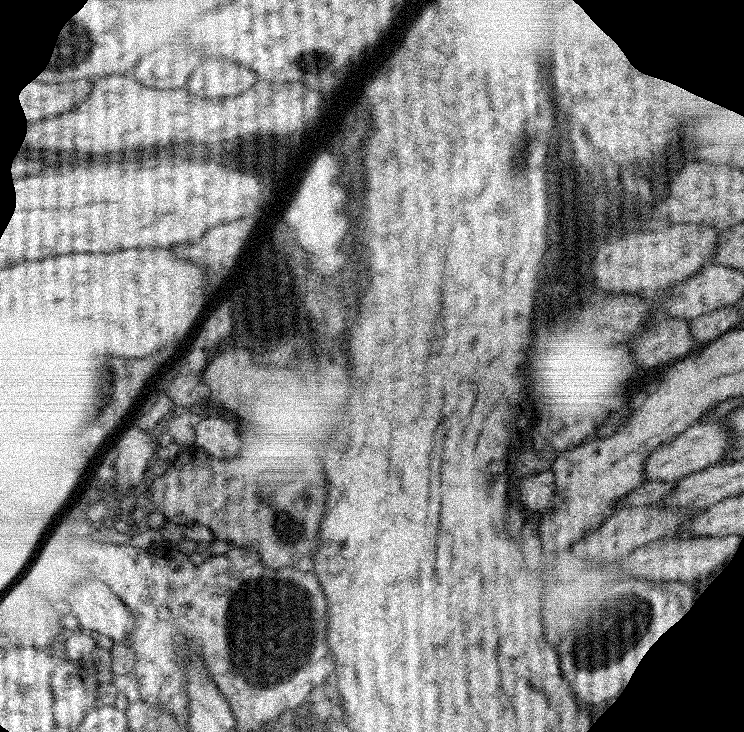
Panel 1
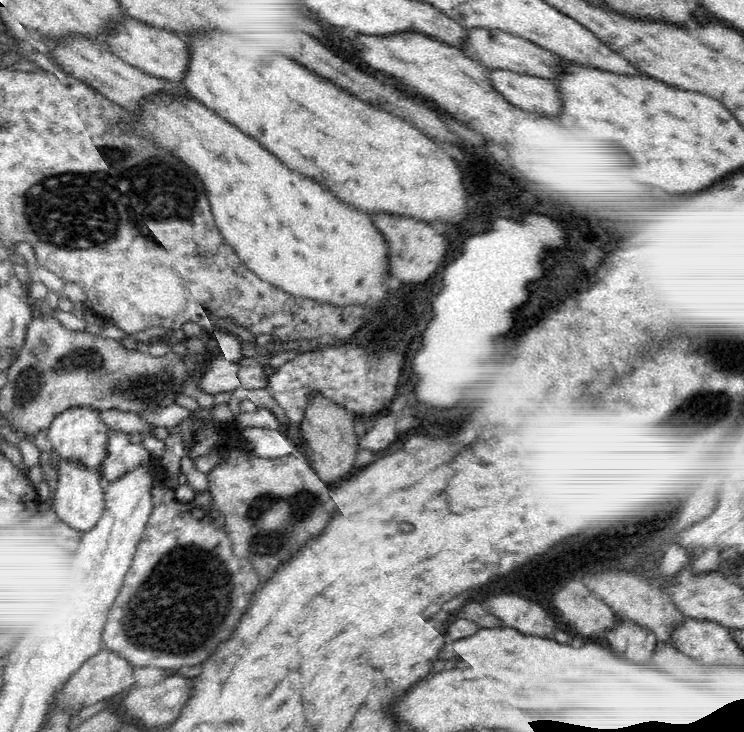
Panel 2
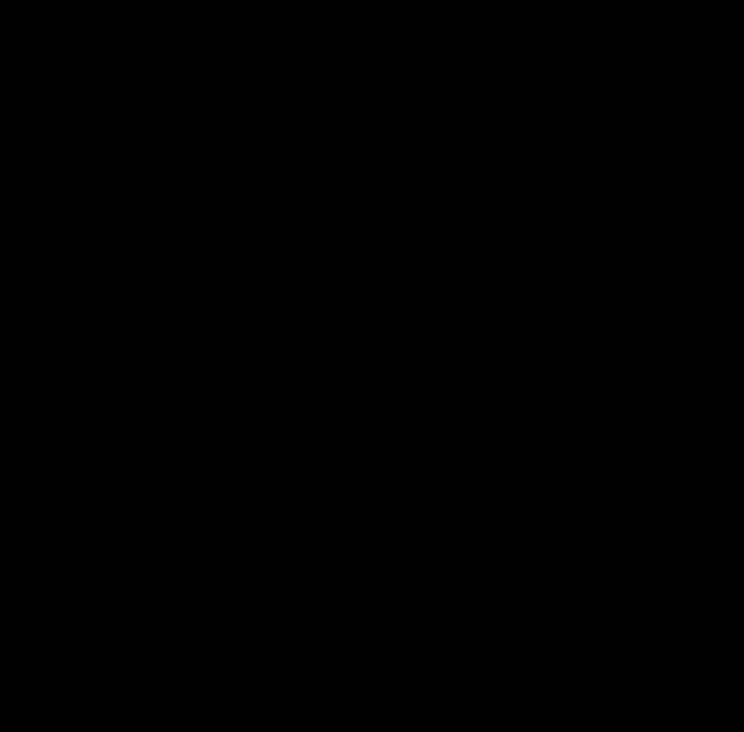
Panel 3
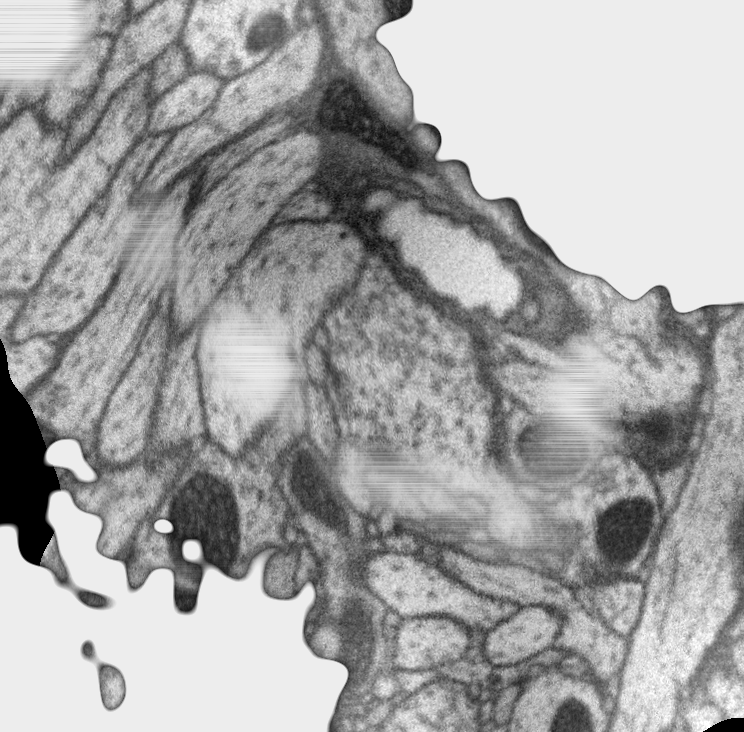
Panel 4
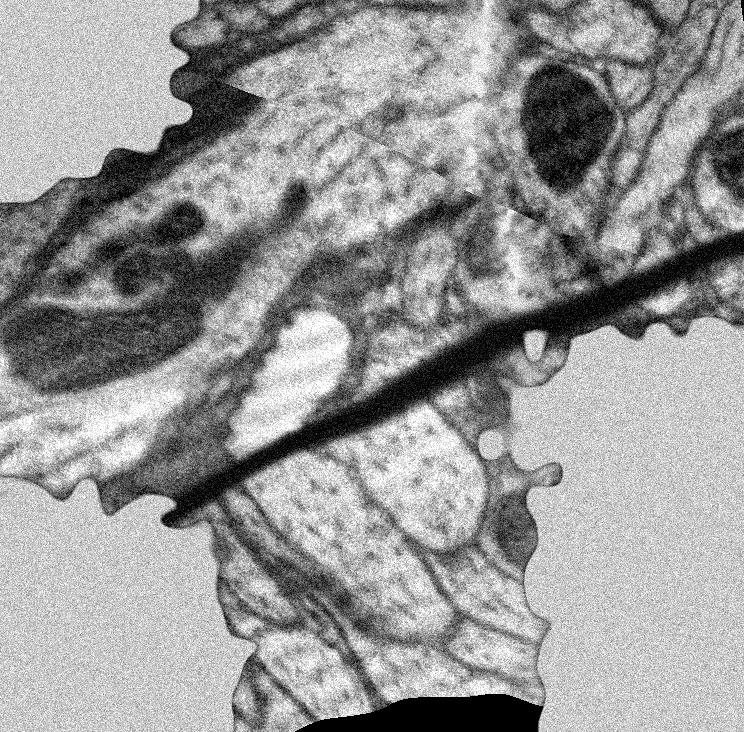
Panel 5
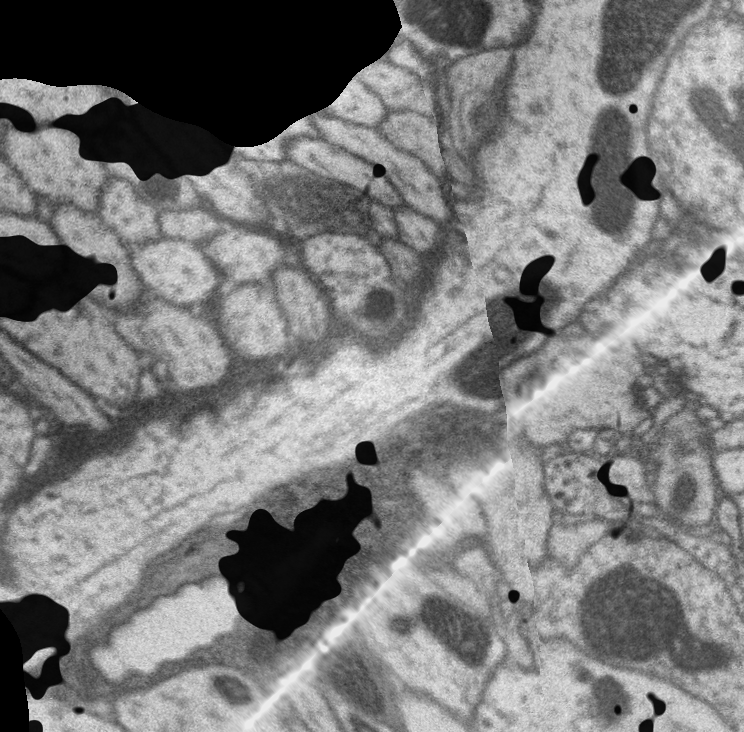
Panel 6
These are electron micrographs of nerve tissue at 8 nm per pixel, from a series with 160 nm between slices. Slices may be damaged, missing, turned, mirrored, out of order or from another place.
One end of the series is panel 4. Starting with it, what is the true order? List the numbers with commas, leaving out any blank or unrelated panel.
4, 5, 2, 1, 6

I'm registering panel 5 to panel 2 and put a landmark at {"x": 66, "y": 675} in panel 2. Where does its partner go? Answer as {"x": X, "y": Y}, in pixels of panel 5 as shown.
{"x": 681, "y": 83}

